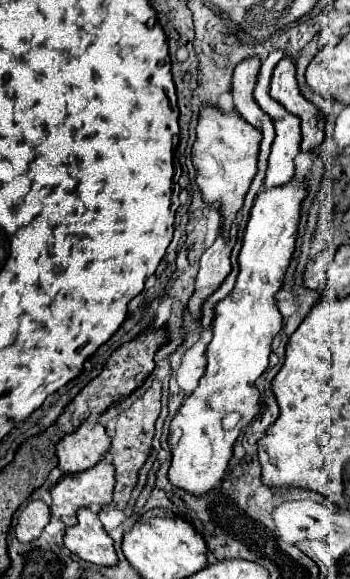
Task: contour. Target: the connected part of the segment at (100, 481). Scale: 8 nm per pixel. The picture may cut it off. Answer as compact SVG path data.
M100 460L90 470L80 474L64 474L50 486L50 514L60 518L66 526L76 524L76 510L90 506L104 506L112 500L114 466Z

